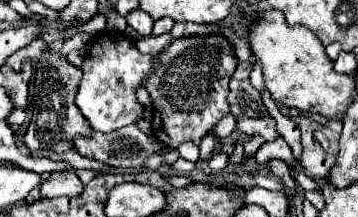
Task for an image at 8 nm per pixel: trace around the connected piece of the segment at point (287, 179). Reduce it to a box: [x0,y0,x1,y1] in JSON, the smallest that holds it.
[267,160,295,198]

